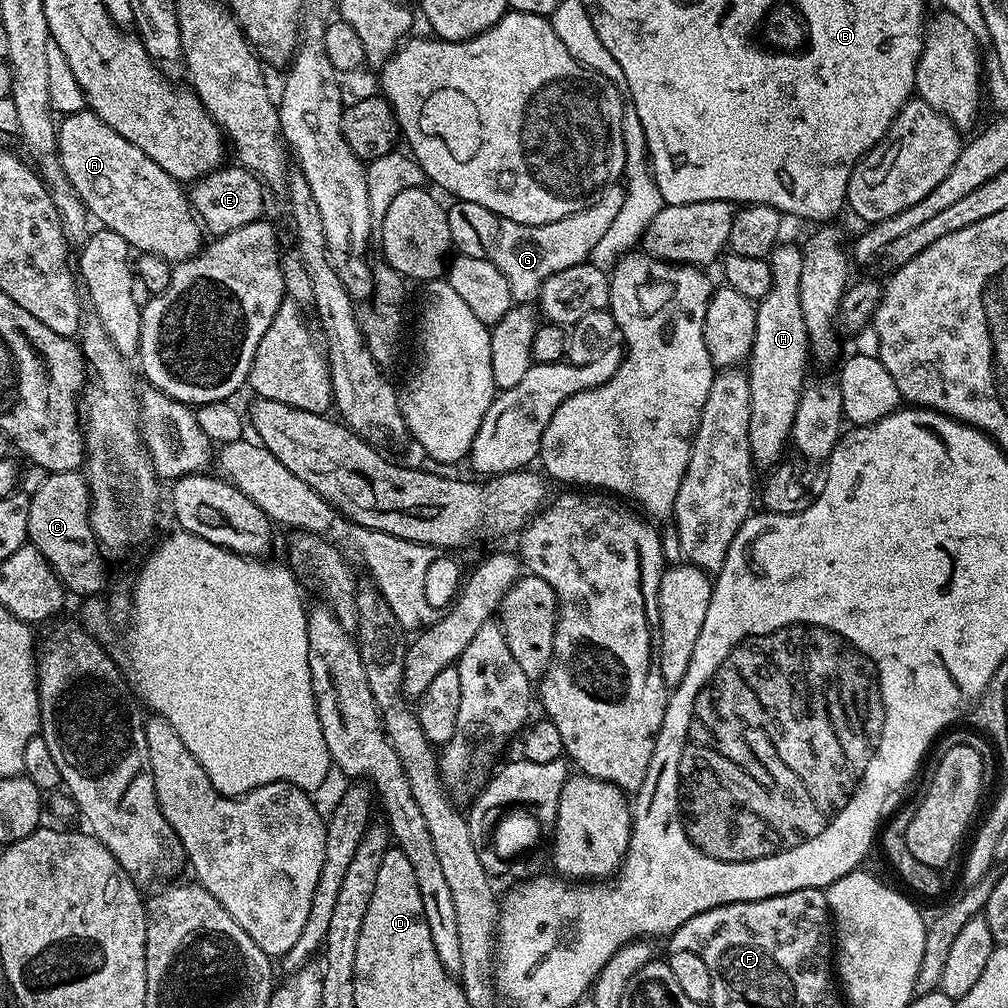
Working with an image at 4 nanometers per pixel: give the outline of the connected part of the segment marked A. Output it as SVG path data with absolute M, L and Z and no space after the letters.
M91 110L65 115L59 121L58 151L62 170L66 170L66 178L88 209L91 219L100 220L96 222L114 230L114 234L122 234L129 249L149 256L161 256L169 262L179 262L197 256L204 247L206 236L195 211L190 207L190 196L185 185L166 174L154 158L146 158L134 142L126 142L118 130L110 130L110 126L106 126L106 122L102 122L102 118L95 116Z

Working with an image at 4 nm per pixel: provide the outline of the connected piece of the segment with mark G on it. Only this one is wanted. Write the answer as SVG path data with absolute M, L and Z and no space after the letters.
M623 183L611 184L592 206L578 215L559 219L558 222L530 227L510 220L501 221L499 242L493 260L510 284L513 301L520 304L531 301L528 299L539 295L546 279L562 270L585 263L599 239L610 230L611 223L622 210L626 192Z

